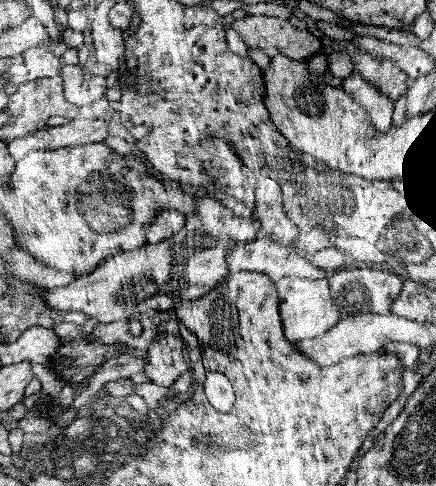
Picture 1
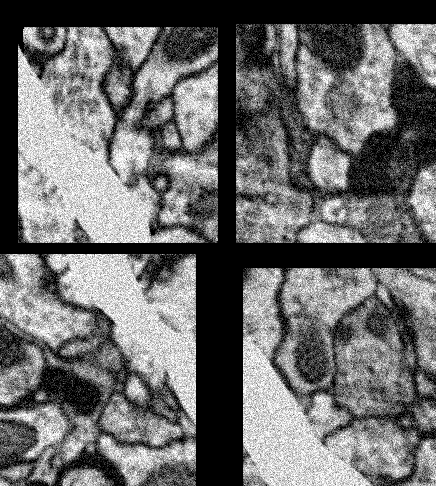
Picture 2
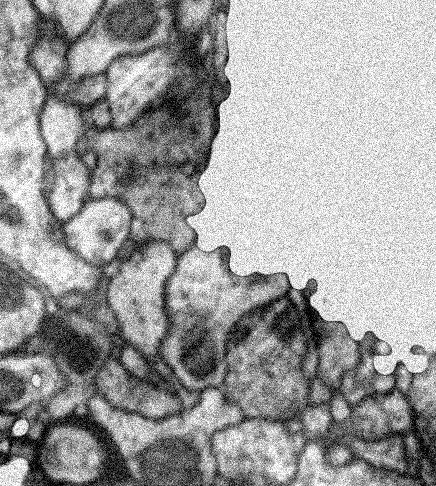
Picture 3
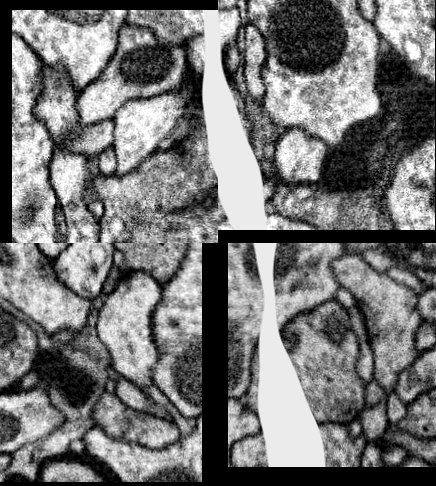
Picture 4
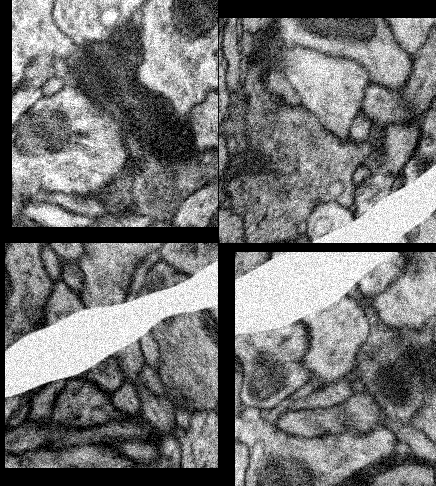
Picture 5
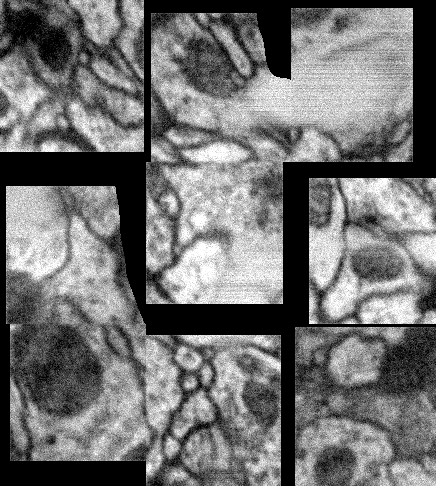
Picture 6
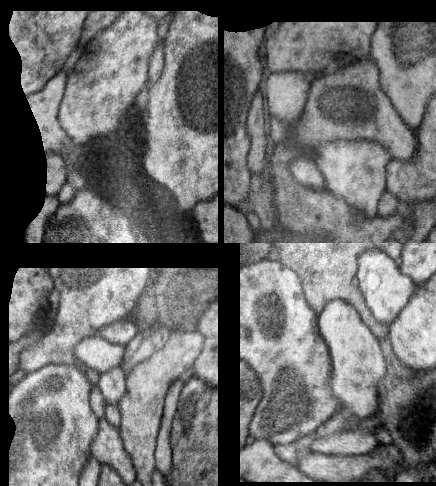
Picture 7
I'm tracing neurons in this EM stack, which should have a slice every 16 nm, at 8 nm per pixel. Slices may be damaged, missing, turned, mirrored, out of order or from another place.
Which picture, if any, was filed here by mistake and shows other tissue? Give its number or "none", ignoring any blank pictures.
1

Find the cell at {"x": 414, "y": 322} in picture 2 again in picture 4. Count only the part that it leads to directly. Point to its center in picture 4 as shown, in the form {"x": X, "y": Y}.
{"x": 390, "y": 316}

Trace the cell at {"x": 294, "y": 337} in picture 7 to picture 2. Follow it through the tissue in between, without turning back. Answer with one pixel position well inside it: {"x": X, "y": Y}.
{"x": 333, "y": 272}

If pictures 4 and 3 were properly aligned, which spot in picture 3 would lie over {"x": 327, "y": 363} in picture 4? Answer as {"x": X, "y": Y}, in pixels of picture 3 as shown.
{"x": 272, "y": 359}

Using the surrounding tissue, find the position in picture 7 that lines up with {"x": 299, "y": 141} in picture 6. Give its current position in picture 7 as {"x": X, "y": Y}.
{"x": 277, "y": 458}

